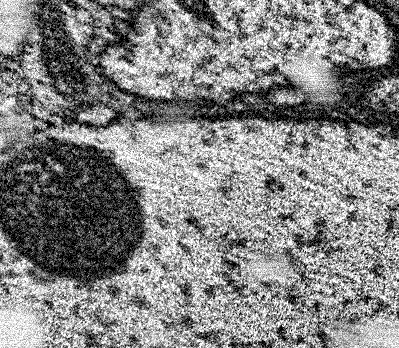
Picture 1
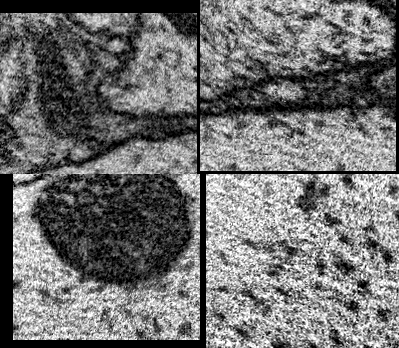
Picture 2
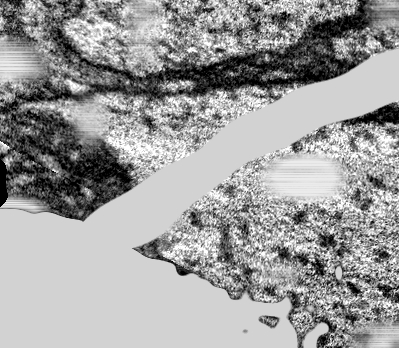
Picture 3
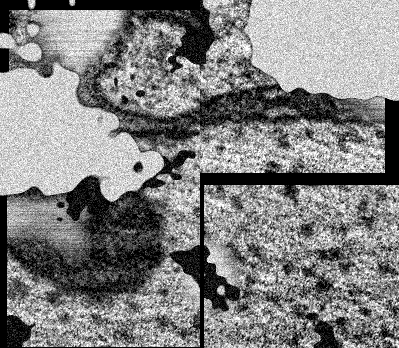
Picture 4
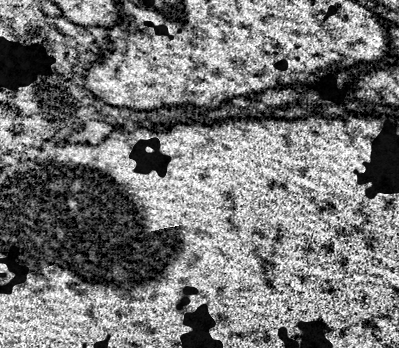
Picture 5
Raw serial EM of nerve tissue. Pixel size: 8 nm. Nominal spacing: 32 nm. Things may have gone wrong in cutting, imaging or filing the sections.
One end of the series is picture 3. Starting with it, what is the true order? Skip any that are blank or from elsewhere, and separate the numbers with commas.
3, 4, 5, 1, 2

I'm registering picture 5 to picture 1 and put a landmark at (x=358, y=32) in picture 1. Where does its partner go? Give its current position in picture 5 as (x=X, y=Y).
(x=351, y=29)

